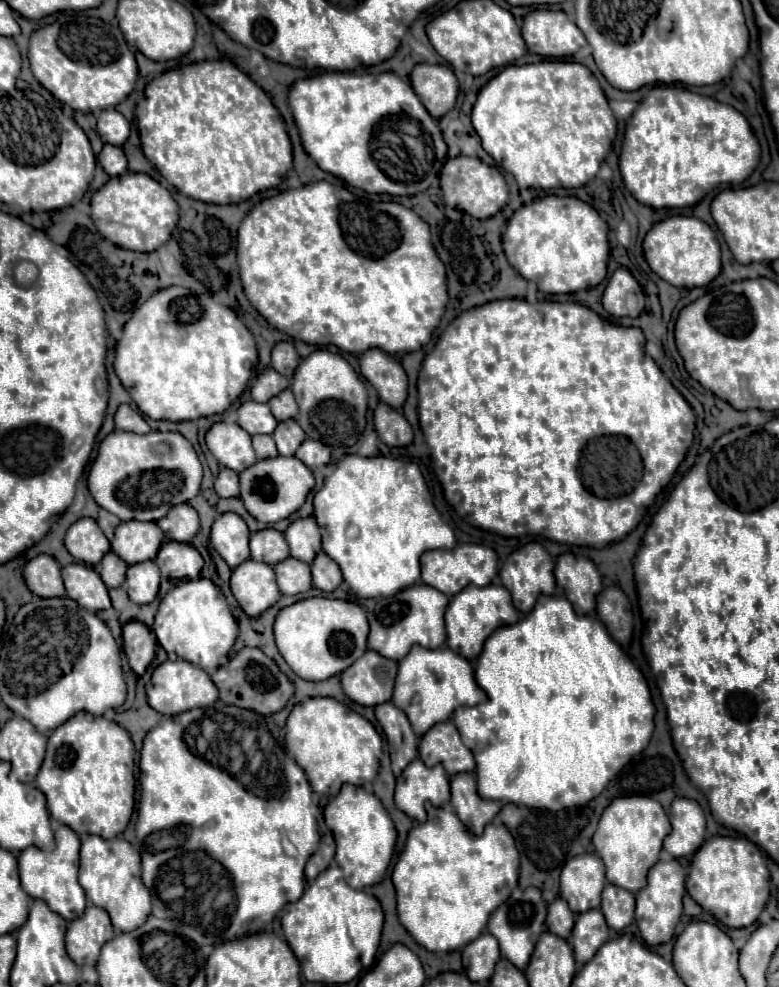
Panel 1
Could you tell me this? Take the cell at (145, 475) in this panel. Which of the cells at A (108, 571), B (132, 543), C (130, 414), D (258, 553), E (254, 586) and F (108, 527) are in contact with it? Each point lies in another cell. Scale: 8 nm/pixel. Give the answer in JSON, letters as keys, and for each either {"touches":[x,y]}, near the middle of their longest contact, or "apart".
{"A":"apart","B":{"touches":[139,520]},"C":{"touches":[133,432]},"D":"apart","E":"apart","F":{"touches":[112,513]}}

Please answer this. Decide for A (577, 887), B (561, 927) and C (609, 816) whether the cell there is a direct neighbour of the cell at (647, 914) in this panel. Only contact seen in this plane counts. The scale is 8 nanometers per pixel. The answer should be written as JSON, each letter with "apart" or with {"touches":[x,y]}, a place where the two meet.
{"A":"apart","B":"apart","C":{"touches":[647,874]}}

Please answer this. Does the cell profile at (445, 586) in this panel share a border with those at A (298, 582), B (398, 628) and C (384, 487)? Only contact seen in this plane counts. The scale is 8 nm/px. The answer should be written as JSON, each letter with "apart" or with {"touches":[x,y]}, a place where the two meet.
{"A":"apart","B":{"touches":[435,588]},"C":{"touches":[429,550]}}

